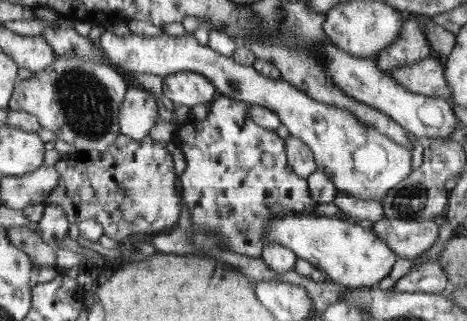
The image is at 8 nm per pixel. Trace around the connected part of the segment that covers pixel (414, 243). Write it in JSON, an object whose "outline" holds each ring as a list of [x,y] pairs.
{"outline":[[[384,217],[373,222],[372,229],[405,263],[430,250],[439,236],[433,220],[404,221]]]}

